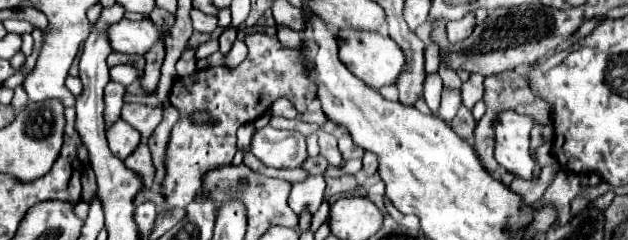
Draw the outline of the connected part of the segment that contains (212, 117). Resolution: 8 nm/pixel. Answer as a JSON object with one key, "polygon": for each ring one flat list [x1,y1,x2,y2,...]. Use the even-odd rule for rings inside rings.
{"polygon":[[265,33,246,35,244,42,249,50,247,59,235,69,207,67,173,81,169,101,181,113,181,119,173,127,165,157,167,177,163,181,163,209,189,205,201,189,203,173,233,161,237,153,237,129,261,117,277,97,287,97,297,111,307,109,309,101,315,99,315,85,305,73,299,49,287,49,277,37],[201,111,209,115,207,123,193,121,193,115]]}

